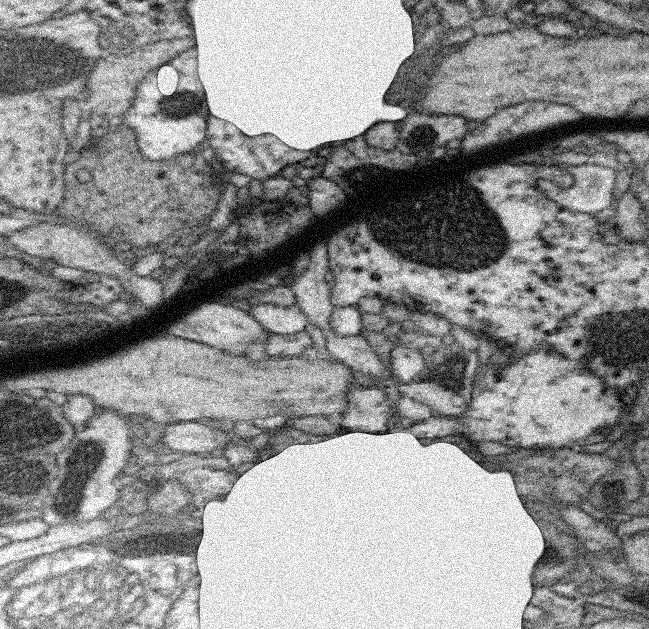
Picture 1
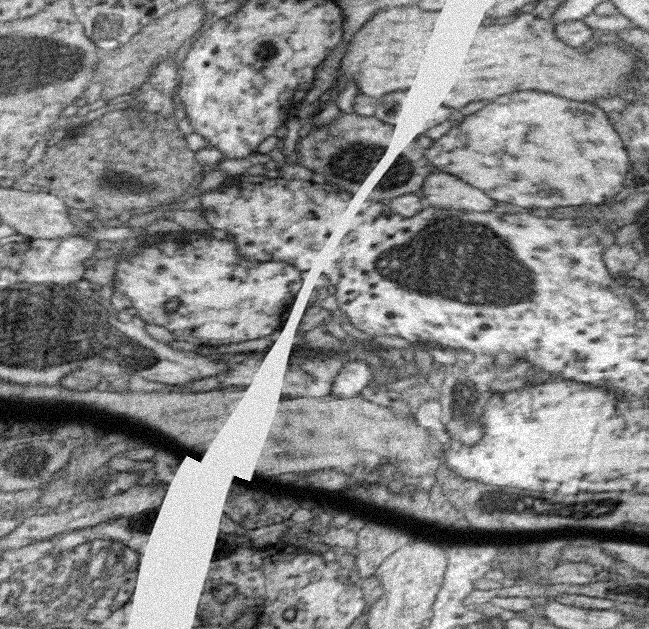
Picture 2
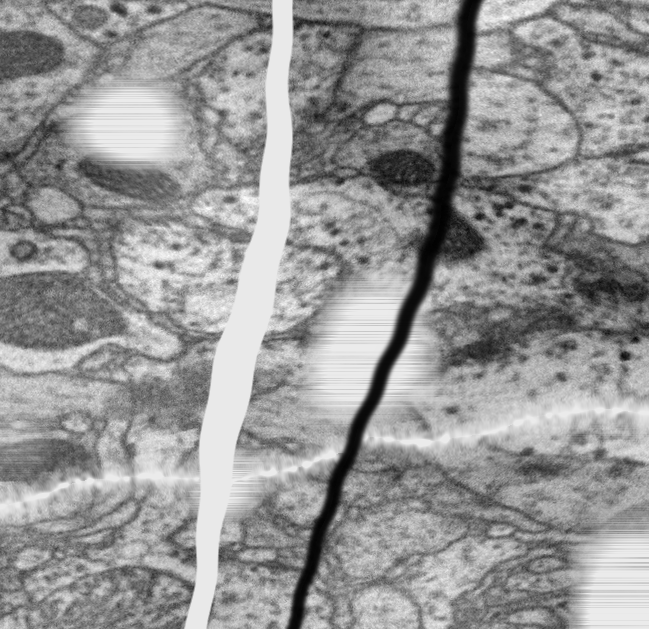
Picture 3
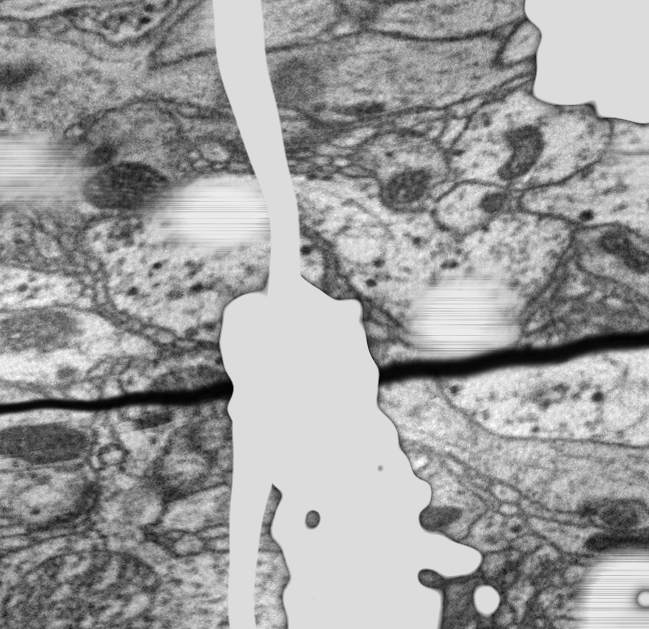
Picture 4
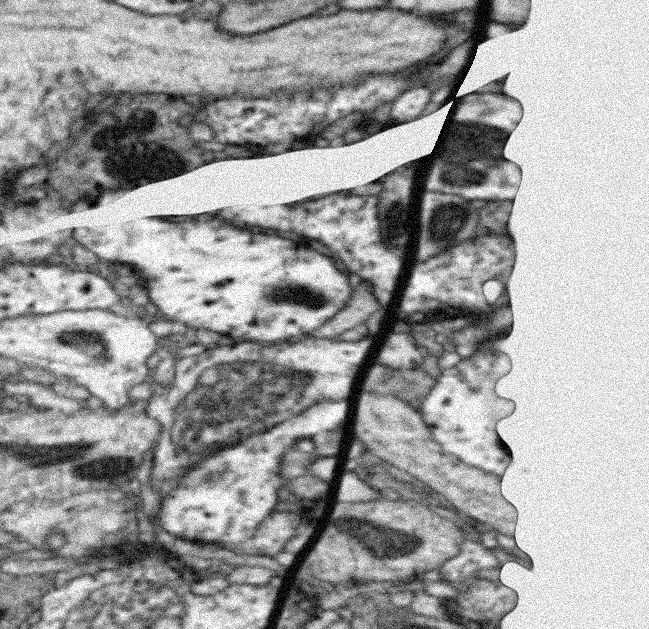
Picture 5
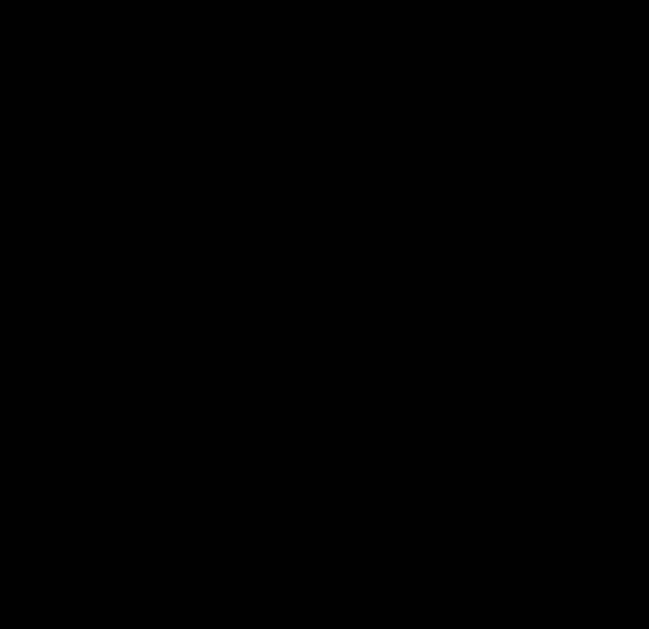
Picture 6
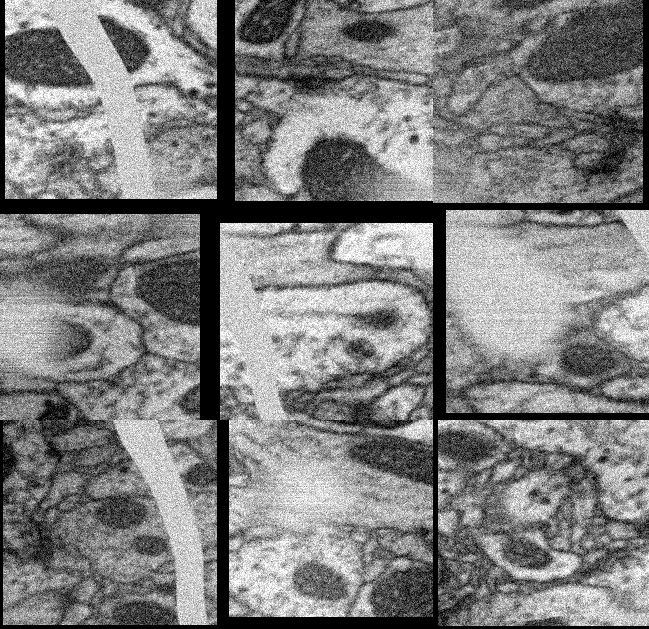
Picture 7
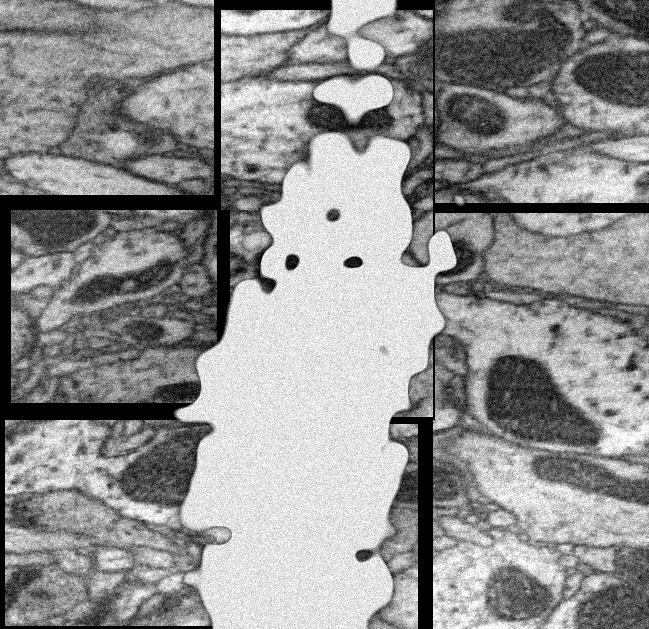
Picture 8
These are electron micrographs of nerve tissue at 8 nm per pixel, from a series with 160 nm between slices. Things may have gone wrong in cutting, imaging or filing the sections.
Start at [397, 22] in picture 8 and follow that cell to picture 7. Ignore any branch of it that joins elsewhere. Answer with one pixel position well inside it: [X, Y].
[397, 241]

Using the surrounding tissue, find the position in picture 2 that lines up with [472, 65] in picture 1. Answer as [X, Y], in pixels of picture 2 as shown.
[478, 55]

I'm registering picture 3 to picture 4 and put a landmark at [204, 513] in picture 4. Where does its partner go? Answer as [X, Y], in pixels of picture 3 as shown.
[257, 532]

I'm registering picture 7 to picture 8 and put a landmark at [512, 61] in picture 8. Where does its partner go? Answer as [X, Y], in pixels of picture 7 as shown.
[76, 276]

